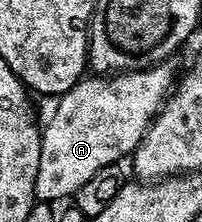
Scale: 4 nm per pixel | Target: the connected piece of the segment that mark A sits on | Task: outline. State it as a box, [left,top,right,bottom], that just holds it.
[34,59,178,203]

